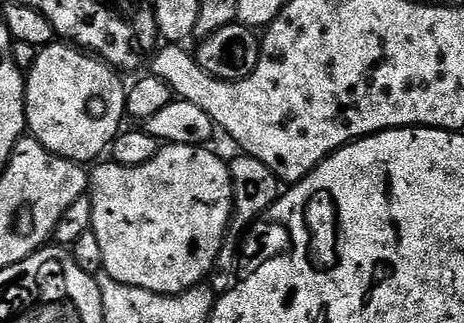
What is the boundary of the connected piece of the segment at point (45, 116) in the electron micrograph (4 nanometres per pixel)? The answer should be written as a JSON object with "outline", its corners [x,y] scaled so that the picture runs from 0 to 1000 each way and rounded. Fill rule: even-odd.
{"outline":[[[121,124],[91,146],[78,164],[71,211],[54,229],[58,402],[65,424],[97,446],[97,458],[116,477],[172,508],[196,508],[220,492],[269,390],[265,365],[274,353],[274,266],[254,238],[263,241],[220,180],[181,161],[142,124]]]}

